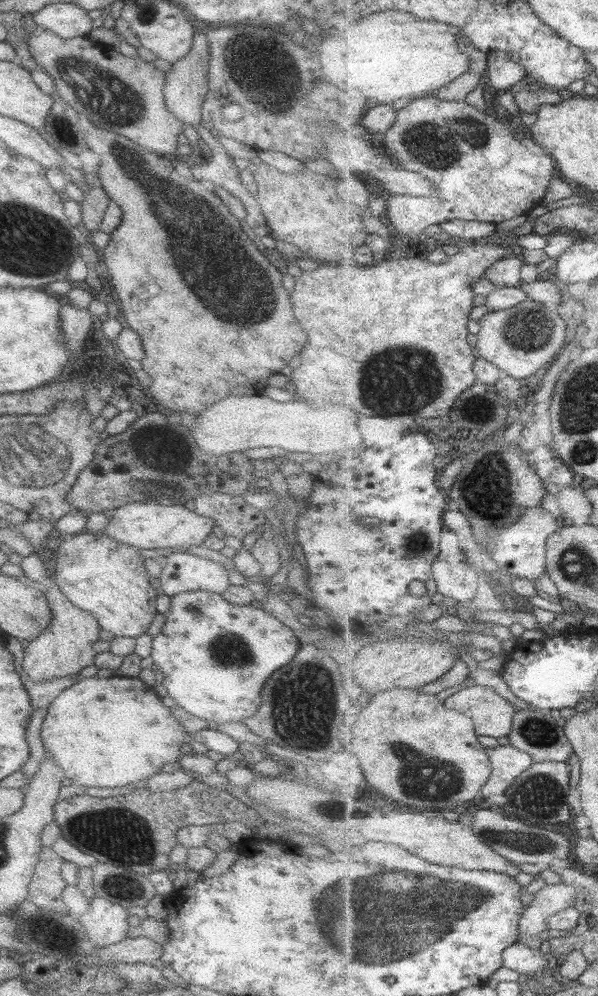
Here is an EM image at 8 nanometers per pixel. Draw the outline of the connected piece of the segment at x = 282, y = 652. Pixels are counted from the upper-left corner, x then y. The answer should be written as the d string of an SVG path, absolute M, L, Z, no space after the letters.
M193 590L187 592L181 592L180 594L170 597L170 604L168 612L164 613L165 623L161 628L161 632L152 637L152 646L150 651L150 657L152 664L155 664L161 671L163 676L162 685L166 688L168 696L175 701L175 704L183 708L183 711L191 714L192 716L199 717L207 722L215 722L215 724L225 724L226 722L242 722L244 718L249 718L255 715L255 711L261 703L259 696L261 688L263 688L263 682L267 680L267 676L271 672L275 672L277 668L281 668L284 664L287 664L300 646L297 641L297 637L293 635L293 632L284 626L274 616L267 614L260 608L255 608L251 605L233 605L228 604L225 600L222 600L219 594Z

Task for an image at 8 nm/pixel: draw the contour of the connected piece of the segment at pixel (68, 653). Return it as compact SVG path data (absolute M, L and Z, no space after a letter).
M40 552L31 553L31 555L20 558L17 565L23 570L23 573L37 587L40 587L44 593L45 600L51 610L51 621L47 629L27 643L24 648L21 666L25 674L33 682L45 682L52 678L61 678L62 676L77 675L94 661L95 651L91 649L92 644L98 640L100 627L95 621L95 617L87 611L73 607L45 567L40 558Z

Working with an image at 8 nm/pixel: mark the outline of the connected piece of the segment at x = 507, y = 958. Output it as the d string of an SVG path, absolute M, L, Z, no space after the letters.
M517 942L507 948L503 953L504 966L516 970L521 974L531 974L533 978L539 974L548 973L545 956L539 951L525 945L525 942Z

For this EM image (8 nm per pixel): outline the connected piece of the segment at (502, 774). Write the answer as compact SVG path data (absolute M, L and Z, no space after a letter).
M511 744L486 748L486 753L492 762L492 775L482 788L483 797L504 794L507 788L534 763L530 754Z

